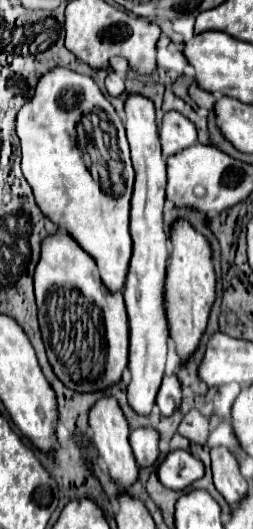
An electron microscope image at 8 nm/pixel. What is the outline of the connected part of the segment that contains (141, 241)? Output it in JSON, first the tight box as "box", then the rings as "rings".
{"box":[124,94,168,416],"rings":[[[138,94],[126,98],[126,134],[132,152],[132,164],[136,172],[132,210],[130,210],[130,234],[134,252],[130,260],[130,272],[124,288],[124,300],[130,324],[130,360],[128,368],[132,380],[128,384],[128,404],[138,416],[148,416],[156,402],[156,394],[164,376],[166,344],[168,344],[168,322],[164,314],[164,270],[168,258],[168,242],[164,234],[164,192],[166,192],[166,162],[160,152],[156,110],[154,104]]]}

